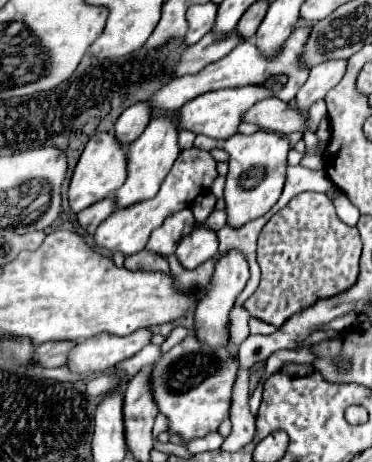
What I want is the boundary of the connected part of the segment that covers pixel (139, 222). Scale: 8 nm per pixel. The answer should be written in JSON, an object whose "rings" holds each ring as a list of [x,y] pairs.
{"rings":[[[191,147],[187,151],[181,151],[175,165],[171,167],[169,175],[165,177],[159,193],[153,197],[153,199],[147,199],[147,201],[141,201],[141,203],[135,203],[131,207],[125,207],[125,209],[115,209],[95,231],[93,239],[95,239],[95,247],[101,247],[101,249],[107,249],[111,253],[123,253],[125,257],[127,255],[133,255],[137,251],[143,251],[147,241],[149,241],[149,235],[153,229],[161,227],[161,223],[181,211],[181,209],[187,209],[189,203],[193,203],[197,199],[197,195],[201,193],[207,193],[211,189],[211,183],[215,181],[217,177],[217,169],[215,169],[215,159],[207,153],[207,151],[197,151],[197,147]]]}

